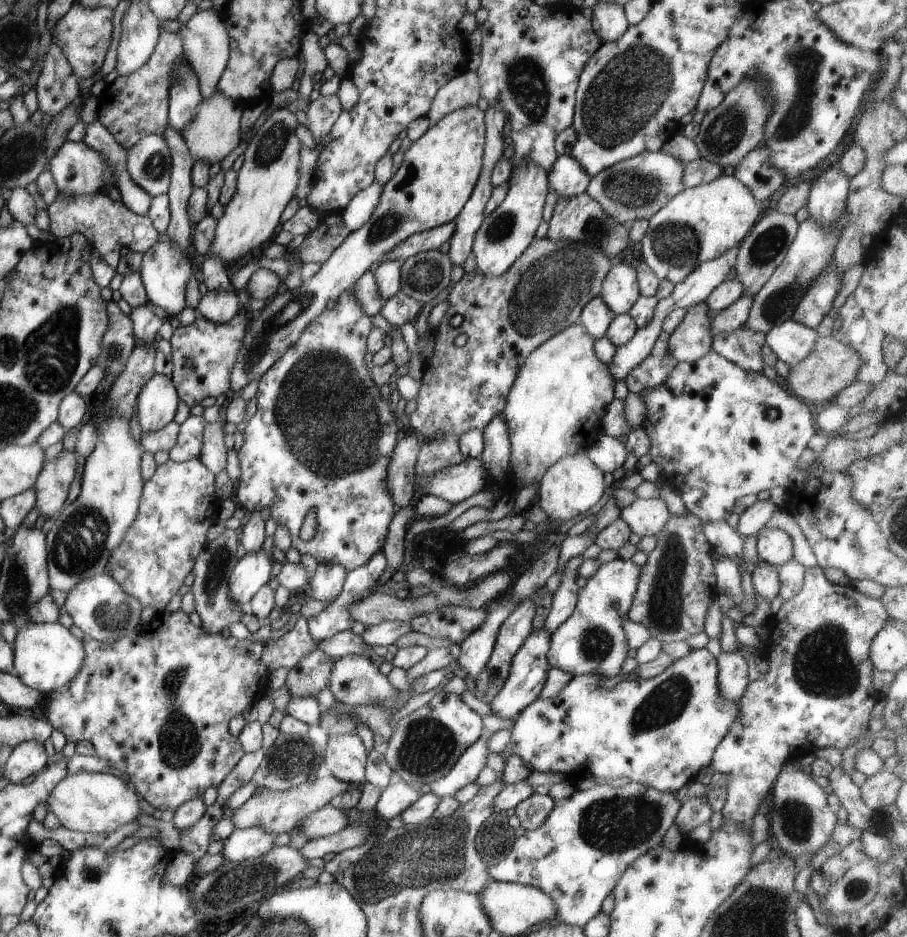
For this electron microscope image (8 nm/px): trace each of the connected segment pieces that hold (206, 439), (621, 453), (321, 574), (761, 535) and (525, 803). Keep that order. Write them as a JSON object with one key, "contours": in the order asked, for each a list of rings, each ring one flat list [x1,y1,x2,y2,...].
{"contours":[[[219,422,207,423,203,427,202,443,198,459,214,475,225,468,227,449,223,445,224,427]],[[599,434,584,451,587,458,602,473,612,473,616,468,621,467,623,462,625,462,625,456,627,456,625,445,617,440,617,437,613,438,603,434]],[[317,563,316,570,310,579,311,600,333,600,342,589,346,575,345,570,333,563]],[[761,527,756,537,759,560,778,566,791,559,791,538,782,529]],[[531,794,514,806,521,828,525,831,536,829,551,812,554,801,548,795]]]}

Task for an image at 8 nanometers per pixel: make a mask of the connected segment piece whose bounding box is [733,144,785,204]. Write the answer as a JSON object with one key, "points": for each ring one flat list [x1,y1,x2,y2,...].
{"points":[[761,144,752,148,735,165,733,173,759,204,765,198,769,198,785,180,780,170,770,167,767,152]]}

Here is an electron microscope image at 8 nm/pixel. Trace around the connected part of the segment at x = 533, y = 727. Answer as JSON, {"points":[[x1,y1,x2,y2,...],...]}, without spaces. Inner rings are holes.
{"points":[[706,647,691,649,689,653,682,658,673,660,663,672,656,674,654,677,641,680,623,680,615,684,609,690,599,690,598,682,601,676,599,675,575,675,571,677,561,692,556,693,548,699,535,699,531,704,528,704,514,720,513,728,511,728,511,736,505,748,499,753,504,761,509,754,517,754,525,761,530,771,537,772,563,772,565,776,577,774,584,782,584,785,593,785,593,779,598,778,601,782,604,778,627,778,628,781,633,781,642,784,644,787,651,787,661,792,675,793,681,786,689,782,692,778,695,779,697,772,703,767,708,767,713,751,717,743,727,734,730,724,733,724,735,717,738,715,738,700,720,699,718,695,717,684,717,663,716,658,711,655,711,652]]}

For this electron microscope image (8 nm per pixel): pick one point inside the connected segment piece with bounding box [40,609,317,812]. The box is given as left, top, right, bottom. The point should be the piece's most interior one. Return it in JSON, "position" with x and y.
{"position":[156,702]}

